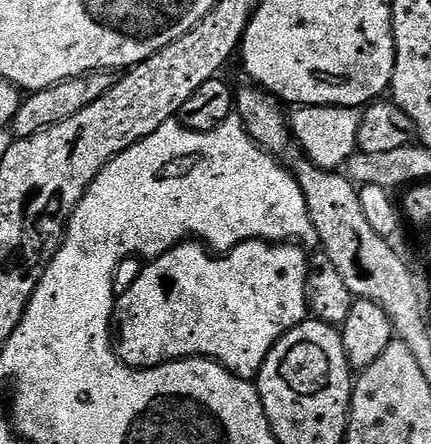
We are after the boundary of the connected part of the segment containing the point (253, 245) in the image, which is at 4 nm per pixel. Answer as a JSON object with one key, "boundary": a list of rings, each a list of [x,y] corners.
{"boundary":[[[186,240],[180,245],[174,246],[166,254],[152,259],[142,269],[139,280],[127,288],[127,292],[116,299],[117,307],[112,307],[111,318],[115,323],[115,353],[126,366],[132,366],[134,370],[151,370],[155,366],[165,366],[168,362],[179,362],[182,358],[208,358],[214,362],[220,362],[225,369],[232,374],[246,380],[256,379],[261,365],[267,360],[271,348],[289,330],[294,330],[300,322],[306,321],[310,313],[309,308],[309,267],[310,255],[305,255],[297,244],[274,244],[267,241],[256,240],[239,243],[235,249],[225,253],[217,253],[197,240]]]}

